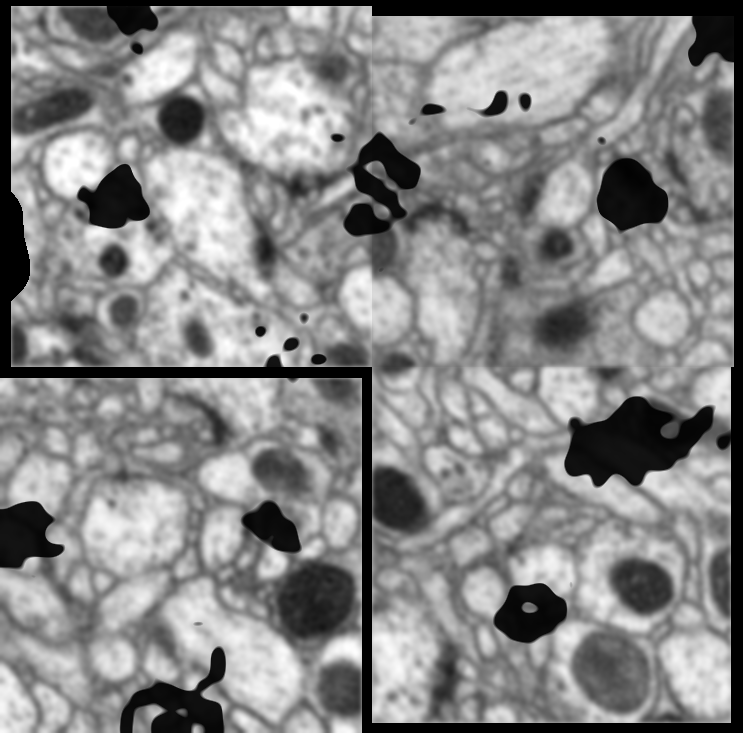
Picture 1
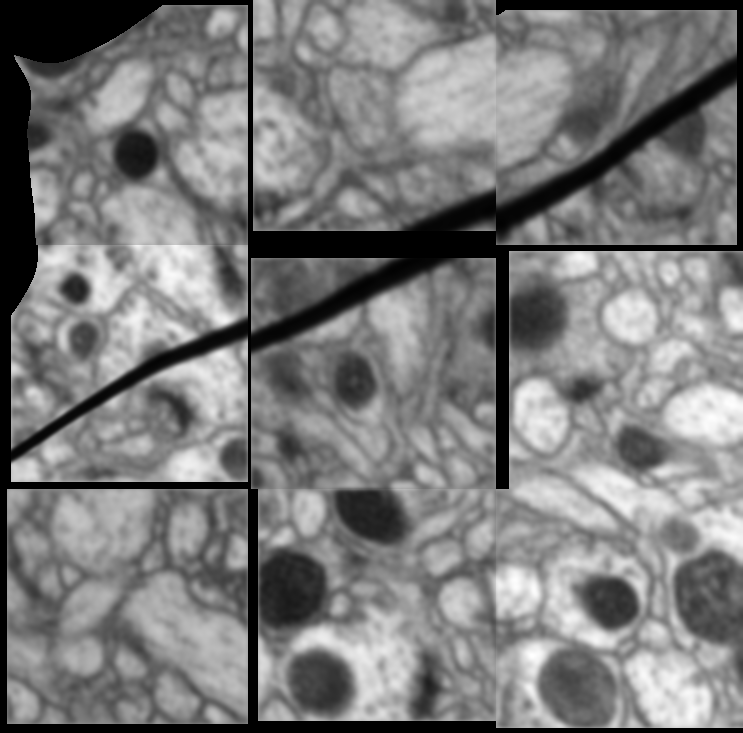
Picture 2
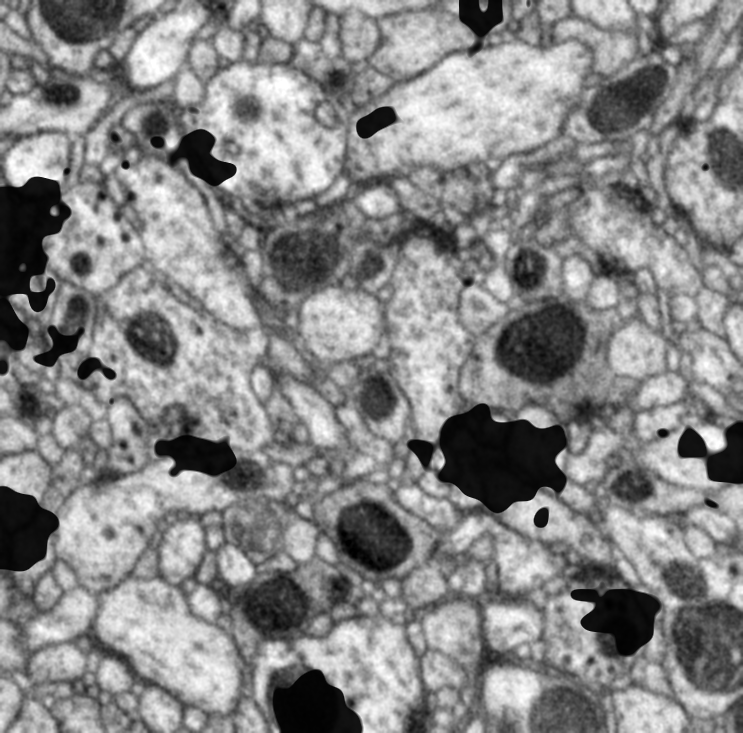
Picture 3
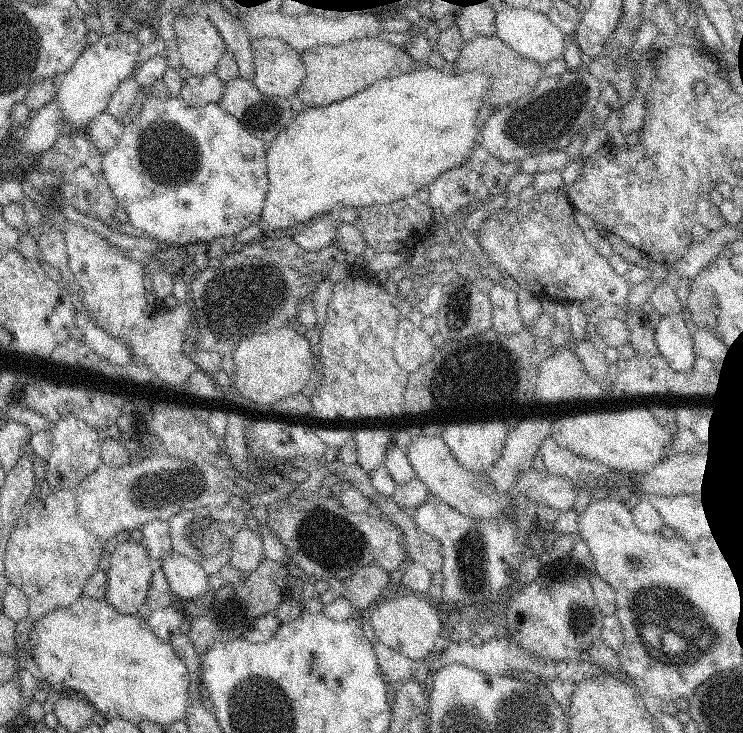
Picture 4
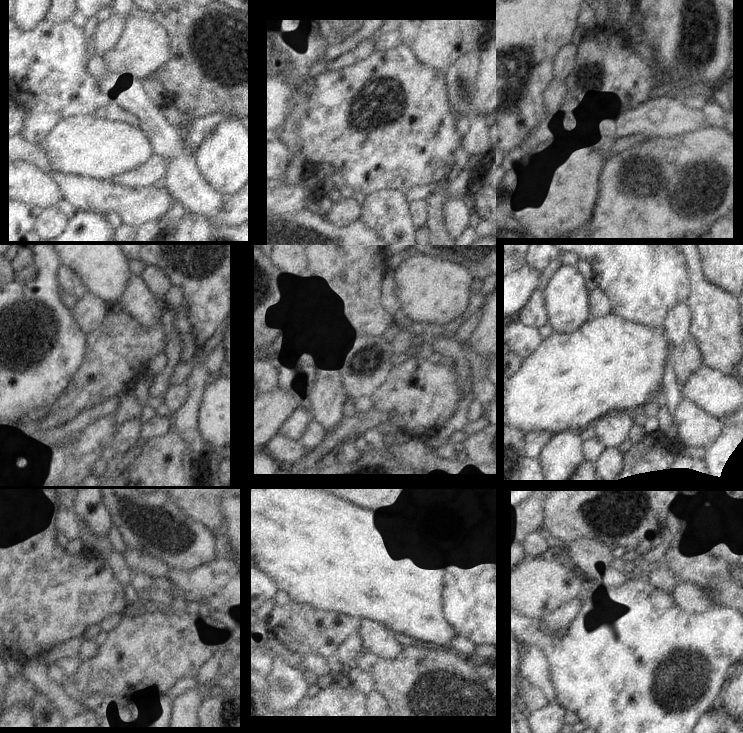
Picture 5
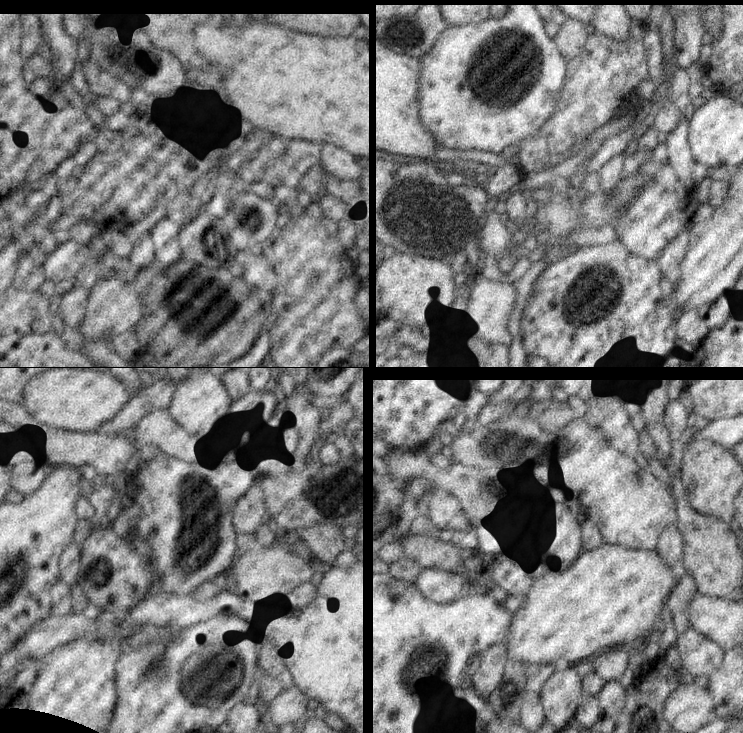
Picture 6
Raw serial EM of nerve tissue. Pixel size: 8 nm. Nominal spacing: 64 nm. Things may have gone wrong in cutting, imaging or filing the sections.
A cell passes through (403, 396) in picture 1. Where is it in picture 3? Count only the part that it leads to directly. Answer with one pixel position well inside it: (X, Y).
(357, 432)

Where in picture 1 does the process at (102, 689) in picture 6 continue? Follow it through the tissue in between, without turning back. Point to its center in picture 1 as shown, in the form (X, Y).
(709, 678)

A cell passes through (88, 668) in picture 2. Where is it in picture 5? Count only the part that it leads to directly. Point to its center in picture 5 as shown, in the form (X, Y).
(697, 429)

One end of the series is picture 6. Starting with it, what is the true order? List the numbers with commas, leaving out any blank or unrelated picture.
6, 5, 4, 3, 2, 1

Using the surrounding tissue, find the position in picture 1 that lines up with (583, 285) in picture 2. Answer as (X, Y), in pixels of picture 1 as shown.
(617, 292)

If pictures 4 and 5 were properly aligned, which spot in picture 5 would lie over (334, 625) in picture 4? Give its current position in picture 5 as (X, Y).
(614, 592)

